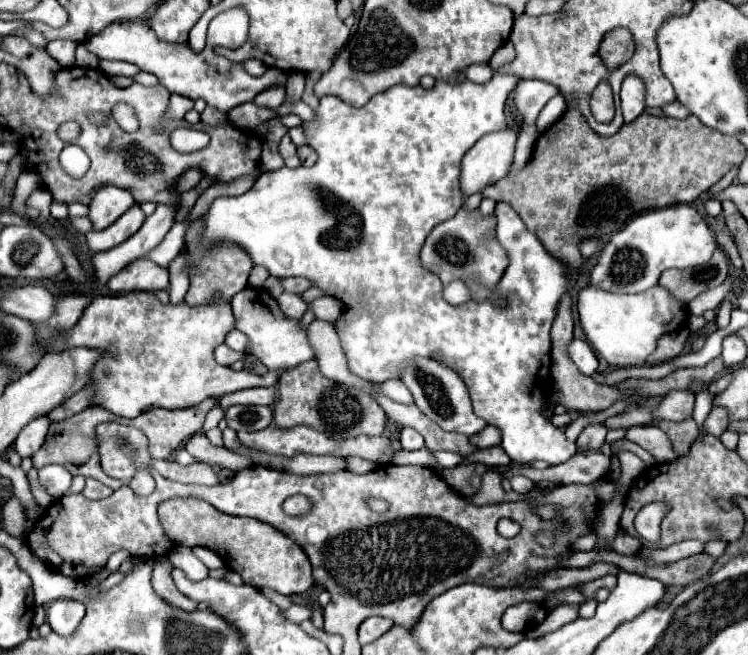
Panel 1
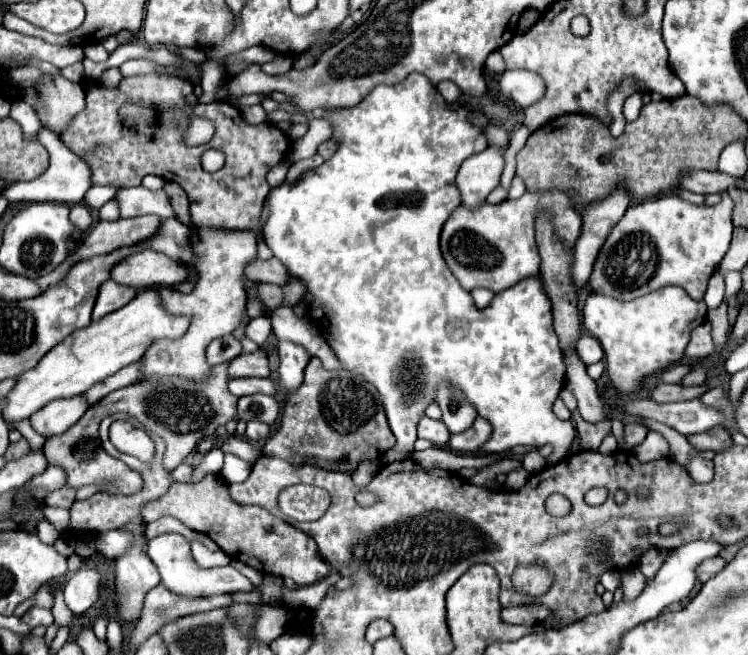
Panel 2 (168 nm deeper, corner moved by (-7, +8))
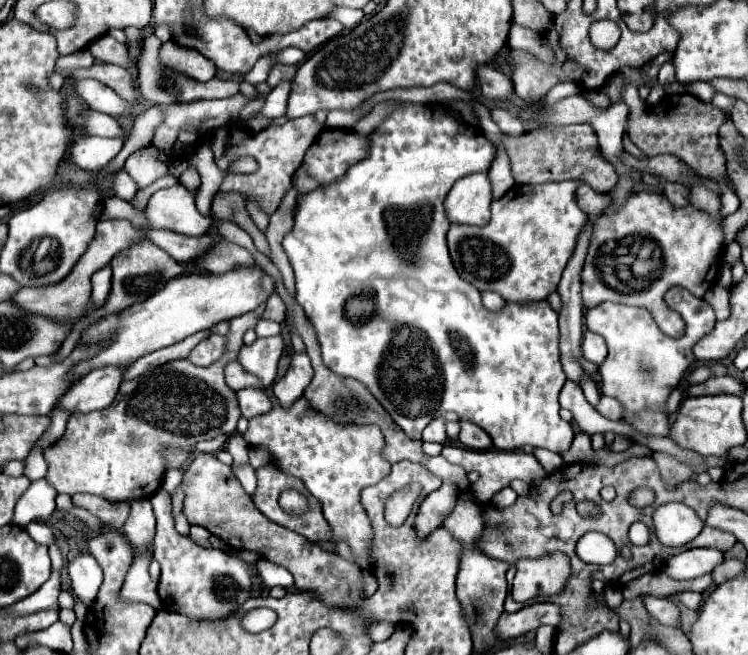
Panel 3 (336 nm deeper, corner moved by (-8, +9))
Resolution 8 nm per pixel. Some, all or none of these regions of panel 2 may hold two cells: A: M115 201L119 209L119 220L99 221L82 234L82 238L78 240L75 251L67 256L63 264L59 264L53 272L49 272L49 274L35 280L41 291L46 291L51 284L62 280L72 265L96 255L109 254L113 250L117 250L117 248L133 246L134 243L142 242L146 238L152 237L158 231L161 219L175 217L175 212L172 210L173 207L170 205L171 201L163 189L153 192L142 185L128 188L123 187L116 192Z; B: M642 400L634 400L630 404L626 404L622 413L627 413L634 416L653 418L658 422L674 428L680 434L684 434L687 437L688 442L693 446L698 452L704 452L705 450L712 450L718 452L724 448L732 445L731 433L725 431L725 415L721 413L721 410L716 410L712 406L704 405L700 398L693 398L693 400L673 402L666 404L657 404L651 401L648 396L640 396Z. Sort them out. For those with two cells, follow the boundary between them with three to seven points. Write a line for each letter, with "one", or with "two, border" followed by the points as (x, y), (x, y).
A: two, border (119, 218), (142, 216), (144, 214), (155, 214), (161, 218)
B: two, border (723, 426), (715, 425), (702, 432), (692, 433), (687, 437)

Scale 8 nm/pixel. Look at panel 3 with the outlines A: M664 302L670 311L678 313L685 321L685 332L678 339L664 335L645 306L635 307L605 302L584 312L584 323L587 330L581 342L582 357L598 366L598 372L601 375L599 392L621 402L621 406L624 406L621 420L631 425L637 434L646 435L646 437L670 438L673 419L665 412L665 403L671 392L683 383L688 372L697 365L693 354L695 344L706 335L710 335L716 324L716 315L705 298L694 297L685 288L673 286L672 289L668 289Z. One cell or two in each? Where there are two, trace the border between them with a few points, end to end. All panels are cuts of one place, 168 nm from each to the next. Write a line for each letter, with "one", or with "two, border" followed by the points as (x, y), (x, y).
A: two, border (587, 330), (596, 332), (604, 340), (607, 347), (606, 356), (597, 365)

